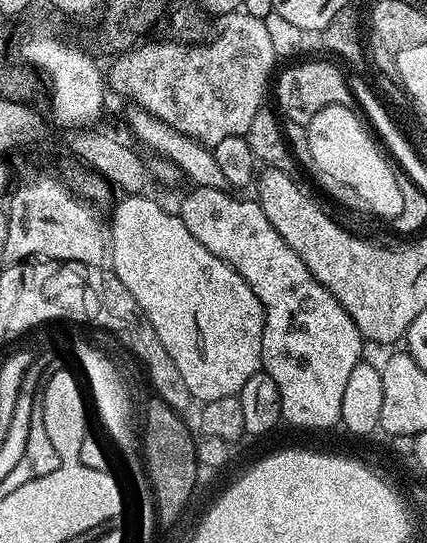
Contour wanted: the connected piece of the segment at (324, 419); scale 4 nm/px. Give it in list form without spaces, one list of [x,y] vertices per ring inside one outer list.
[[[197,186],[188,189],[188,194],[179,202],[177,213],[179,219],[197,236],[213,255],[225,264],[233,267],[253,288],[257,300],[261,300],[265,312],[265,328],[261,340],[262,369],[273,376],[273,384],[277,384],[277,392],[281,392],[282,421],[292,422],[295,426],[304,426],[307,430],[327,430],[330,426],[338,427],[341,422],[341,400],[345,397],[345,383],[349,380],[353,368],[364,357],[363,333],[353,324],[349,312],[337,304],[337,300],[323,285],[305,268],[305,260],[281,240],[277,228],[269,224],[265,212],[261,212],[258,201],[238,198],[238,193]]]

